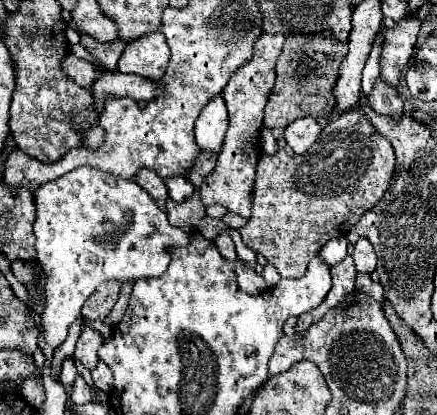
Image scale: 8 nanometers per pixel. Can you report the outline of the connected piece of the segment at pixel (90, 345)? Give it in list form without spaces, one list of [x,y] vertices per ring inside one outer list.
[[[84,325],[82,335],[80,335],[78,343],[76,343],[74,359],[78,359],[88,371],[94,371],[96,365],[98,365],[98,349],[100,347],[102,347],[102,337],[98,335],[98,331]]]

